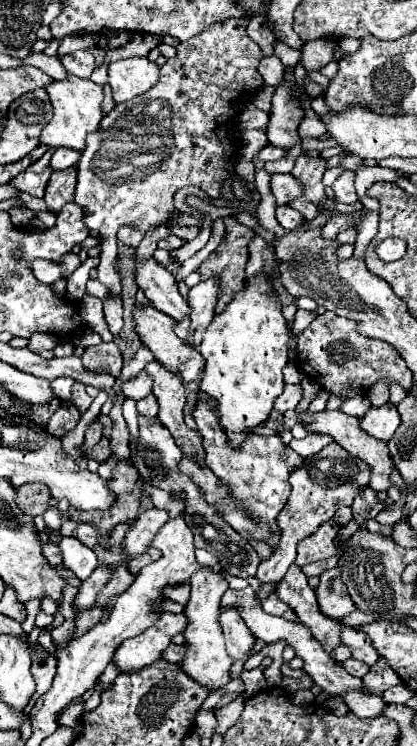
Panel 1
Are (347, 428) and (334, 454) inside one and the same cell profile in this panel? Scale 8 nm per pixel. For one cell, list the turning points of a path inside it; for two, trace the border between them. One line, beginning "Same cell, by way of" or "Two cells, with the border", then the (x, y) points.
Two cells, with the border (335, 442), (348, 451), (352, 457), (368, 465), (371, 469), (369, 486)

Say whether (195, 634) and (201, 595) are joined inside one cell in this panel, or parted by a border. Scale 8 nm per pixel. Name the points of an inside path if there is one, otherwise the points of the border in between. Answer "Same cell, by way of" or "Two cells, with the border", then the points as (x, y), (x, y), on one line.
Same cell, by way of (204, 616)

